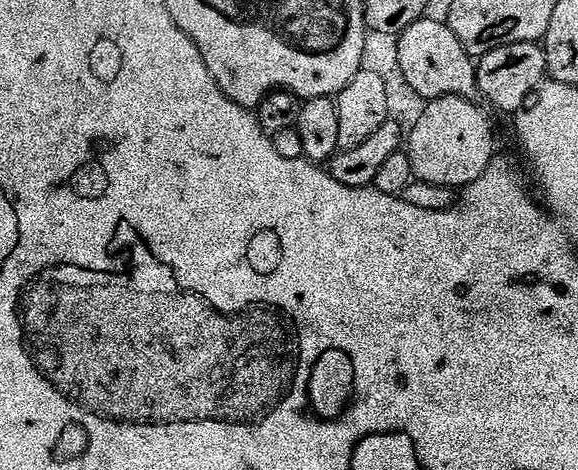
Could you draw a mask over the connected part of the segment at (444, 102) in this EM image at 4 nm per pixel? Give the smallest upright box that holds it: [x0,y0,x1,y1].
[405,97,497,191]

